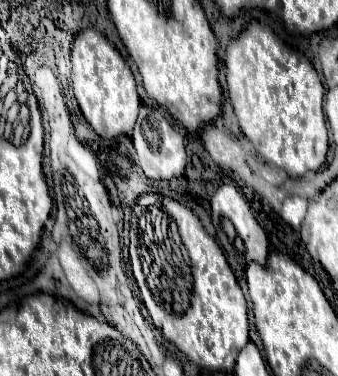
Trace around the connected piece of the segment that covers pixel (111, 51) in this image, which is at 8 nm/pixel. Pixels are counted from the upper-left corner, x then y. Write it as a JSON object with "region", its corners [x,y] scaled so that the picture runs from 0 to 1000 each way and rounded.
{"region":[[[254,77],[213,114],[213,231],[266,338],[308,370],[343,359],[385,359],[408,316],[414,258],[396,199],[349,130],[290,82]]]}

